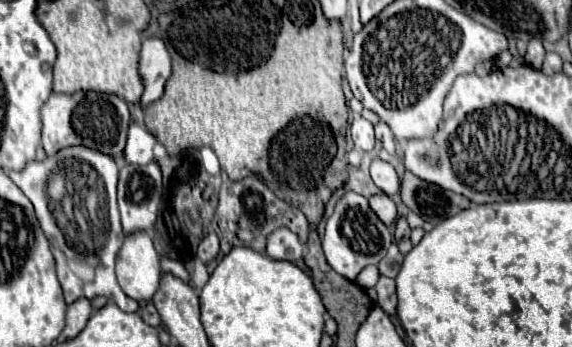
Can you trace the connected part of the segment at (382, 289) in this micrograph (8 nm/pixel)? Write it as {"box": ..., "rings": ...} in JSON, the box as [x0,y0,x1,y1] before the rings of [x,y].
{"box":[376,275,396,315],"rings":[[[380,275],[378,283],[376,283],[376,293],[378,293],[378,305],[388,313],[394,315],[396,313],[396,283],[390,277]]]}

